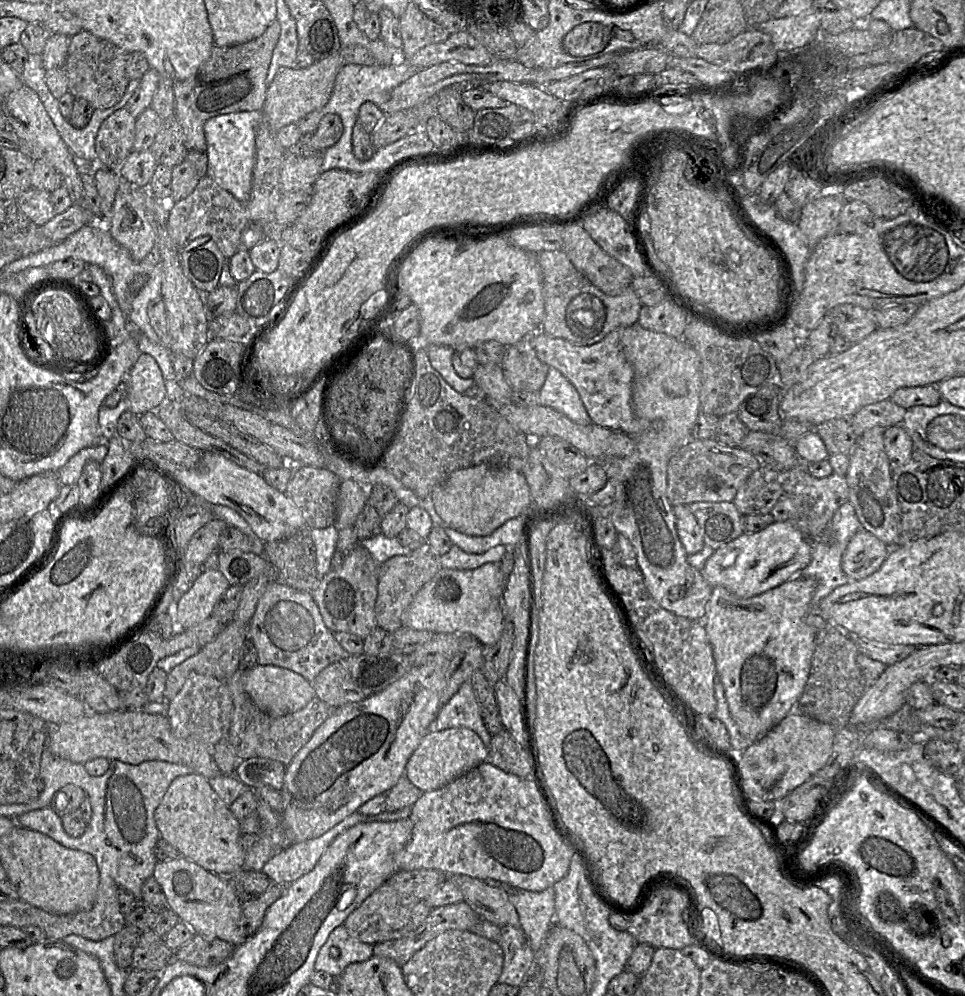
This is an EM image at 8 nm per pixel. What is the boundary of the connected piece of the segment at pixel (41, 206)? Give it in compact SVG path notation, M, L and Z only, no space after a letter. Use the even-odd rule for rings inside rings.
M30 188L21 194L16 201L22 212L37 227L43 226L56 215L51 202L51 192Z

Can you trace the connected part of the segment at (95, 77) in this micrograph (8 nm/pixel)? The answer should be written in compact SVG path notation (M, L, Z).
M86 30L72 36L63 66L68 77L68 92L75 98L87 100L95 110L113 107L122 99L129 82L128 54L112 42Z

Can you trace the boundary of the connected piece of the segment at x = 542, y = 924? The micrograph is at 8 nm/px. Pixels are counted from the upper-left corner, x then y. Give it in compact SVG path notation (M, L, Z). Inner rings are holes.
M553 888L543 891L509 889L509 899L517 911L520 928L531 949L536 953L554 925L554 890Z

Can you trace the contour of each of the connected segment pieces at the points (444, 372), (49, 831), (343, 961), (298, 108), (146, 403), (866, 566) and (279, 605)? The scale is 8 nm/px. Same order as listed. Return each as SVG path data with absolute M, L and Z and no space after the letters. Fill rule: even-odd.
M444 345L425 346L432 367L439 372L443 379L458 393L464 394L467 388L475 384L474 379L460 377L452 364L455 349Z
M49 806L21 814L15 821L18 827L43 833L62 846L71 843L71 836L63 828L62 817Z
M342 925L330 933L319 951L314 967L318 972L326 972L338 978L348 965L372 956L373 945L351 937Z
M343 46L336 54L315 61L306 68L281 68L269 84L263 106L264 120L273 132L292 123L297 123L308 113L321 110L329 101L336 75L345 65L358 64L365 66L376 65L375 57L367 49L360 46Z
M142 353L126 377L128 411L140 416L166 402L166 386L157 361Z
M865 529L849 541L841 559L841 567L850 581L862 580L876 572L891 548Z
M271 581L259 599L247 625L247 638L252 640L257 649L257 664L289 669L311 683L327 666L345 660L350 655L325 625L310 592L277 581Z

